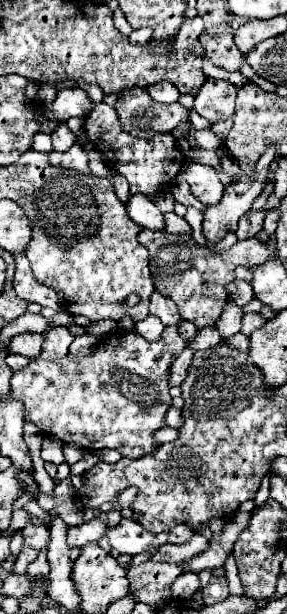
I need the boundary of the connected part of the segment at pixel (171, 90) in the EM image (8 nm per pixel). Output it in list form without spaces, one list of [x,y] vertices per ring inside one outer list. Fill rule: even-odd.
[[[157,82],[157,84],[151,84],[147,86],[147,92],[151,94],[153,100],[157,102],[177,102],[179,100],[179,90],[171,84],[171,82]]]

